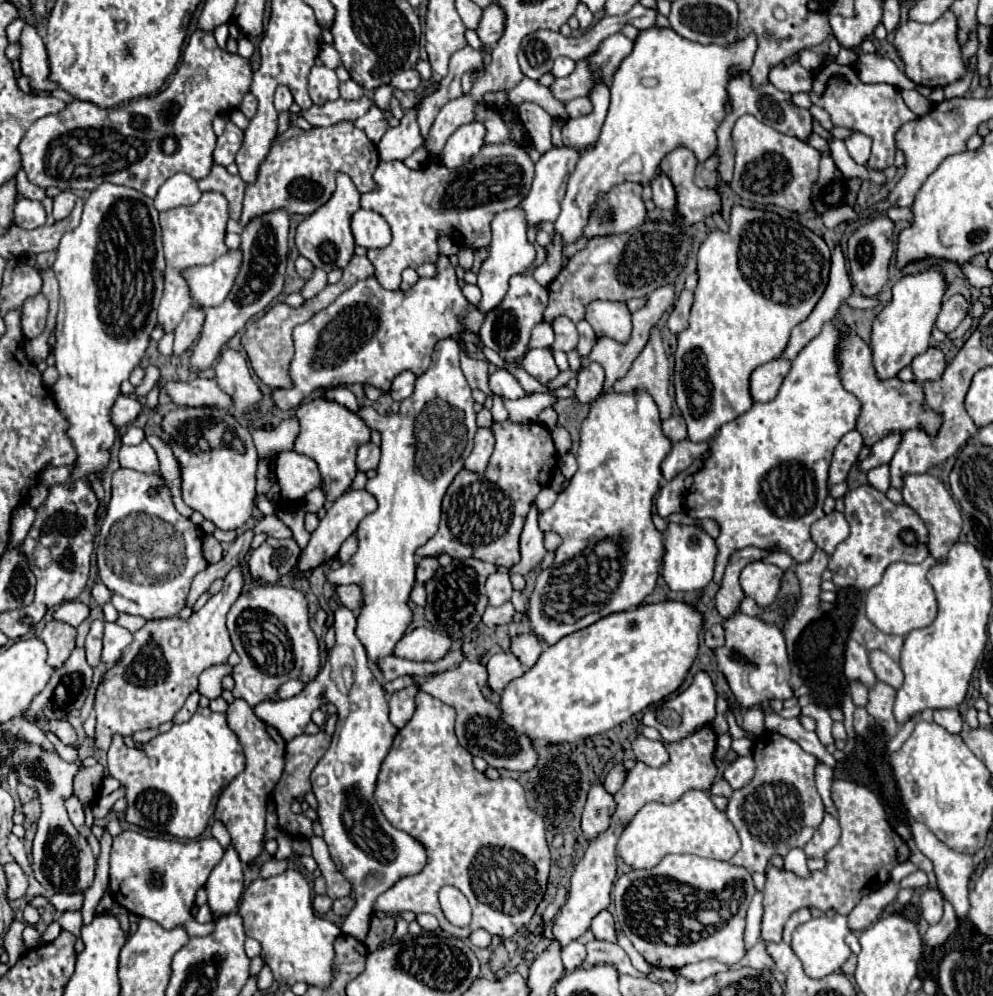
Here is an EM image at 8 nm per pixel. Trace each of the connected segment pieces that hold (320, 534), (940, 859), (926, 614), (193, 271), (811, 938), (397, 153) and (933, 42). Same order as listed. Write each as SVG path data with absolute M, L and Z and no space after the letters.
M348 490L346 494L342 494L332 508L326 512L326 516L320 520L320 526L312 532L310 542L306 546L306 550L302 552L300 560L298 560L298 568L300 570L312 570L318 568L324 560L334 558L342 546L342 542L356 530L356 526L360 524L360 520L376 510L376 498L372 498L372 494L368 494L366 490Z
M910 820L910 832L912 832L912 842L916 844L916 848L926 858L930 858L932 864L934 864L934 872L936 872L936 878L938 878L938 890L940 890L942 898L954 906L958 920L964 920L966 914L968 914L968 910L970 910L970 902L968 902L968 882L970 882L970 874L974 870L972 856L970 854L954 852L948 846L944 846L944 842L940 842L922 822Z
M928 556L920 564L892 562L884 570L882 582L870 588L868 592L868 600L866 600L868 620L884 634L900 634L900 636L906 636L910 630L930 626L936 618L936 596L926 580L926 574L932 566L934 566L932 556Z
M230 250L228 254L220 256L212 264L190 266L190 268L182 270L182 276L190 288L192 304L200 306L202 310L220 306L226 300L226 296L236 280L240 262L242 262L240 250Z
M840 914L812 918L812 920L808 920L806 924L800 924L794 930L794 934L792 934L792 950L798 956L798 960L802 962L804 972L810 978L820 980L820 978L832 974L832 972L838 972L840 966L850 958L852 952L850 952L848 944L844 942L848 932L850 932L848 920L846 920L846 916L840 916Z
M420 102L414 104L404 118L400 120L400 124L396 128L390 128L382 140L376 144L378 148L378 156L380 160L404 160L408 158L416 148L420 148L424 144L424 138L420 134L420 128L416 124L416 114L418 114Z
M944 12L942 18L938 18L932 24L920 24L914 20L908 20L906 24L900 24L894 32L894 46L904 62L904 74L918 86L928 88L942 88L956 80L960 80L966 74L962 50L956 40L958 24L956 16L952 12Z

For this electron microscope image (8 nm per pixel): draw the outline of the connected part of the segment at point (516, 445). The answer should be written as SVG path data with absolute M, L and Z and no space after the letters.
M510 420L490 426L496 446L484 474L462 470L442 502L442 520L438 532L416 550L418 558L448 554L450 558L478 558L496 566L514 566L520 562L518 540L536 494L550 484L558 466L558 452L550 430L542 424L514 424Z

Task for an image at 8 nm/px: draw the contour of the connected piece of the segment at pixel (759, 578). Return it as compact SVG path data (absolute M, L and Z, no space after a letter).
M752 562L748 564L740 574L740 586L746 596L750 596L762 610L768 608L780 588L782 570L774 564L764 562Z

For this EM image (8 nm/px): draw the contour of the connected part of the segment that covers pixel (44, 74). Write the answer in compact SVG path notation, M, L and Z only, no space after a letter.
M26 24L22 28L20 46L22 46L20 68L22 68L22 76L30 80L30 88L32 90L54 90L56 86L48 80L50 66L48 66L46 46L34 26Z

